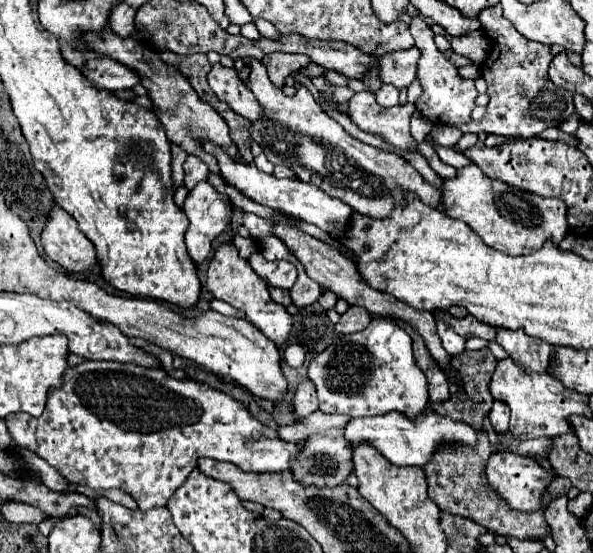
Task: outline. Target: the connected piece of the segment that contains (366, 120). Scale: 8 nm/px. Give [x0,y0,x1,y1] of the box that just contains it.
[350,93,416,151]

